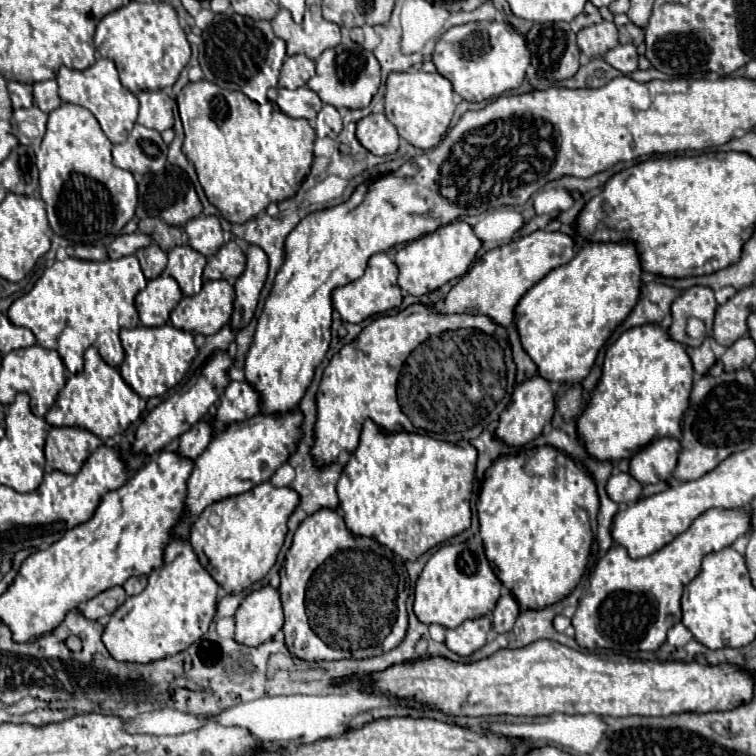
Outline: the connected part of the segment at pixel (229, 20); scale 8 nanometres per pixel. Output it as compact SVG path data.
M230 10L214 16L212 24L202 32L202 38L204 48L200 54L200 66L208 82L214 82L226 90L240 90L258 104L268 100L266 92L278 84L278 72L286 60L286 44L274 36L270 22L254 22L252 18Z

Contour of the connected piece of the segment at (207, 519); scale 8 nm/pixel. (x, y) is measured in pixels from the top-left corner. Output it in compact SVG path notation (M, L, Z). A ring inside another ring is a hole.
M264 482L246 494L224 498L200 514L194 522L190 544L202 566L226 594L238 594L268 574L284 544L288 532L286 518L294 506L298 506L298 494L294 490L272 488L270 482Z

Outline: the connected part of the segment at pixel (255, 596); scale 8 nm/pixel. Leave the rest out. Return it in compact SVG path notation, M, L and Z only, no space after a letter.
M264 586L246 596L236 612L234 640L244 646L260 646L274 638L284 624L278 590Z

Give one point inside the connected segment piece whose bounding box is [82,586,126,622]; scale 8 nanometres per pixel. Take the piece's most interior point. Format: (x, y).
(100, 606)

